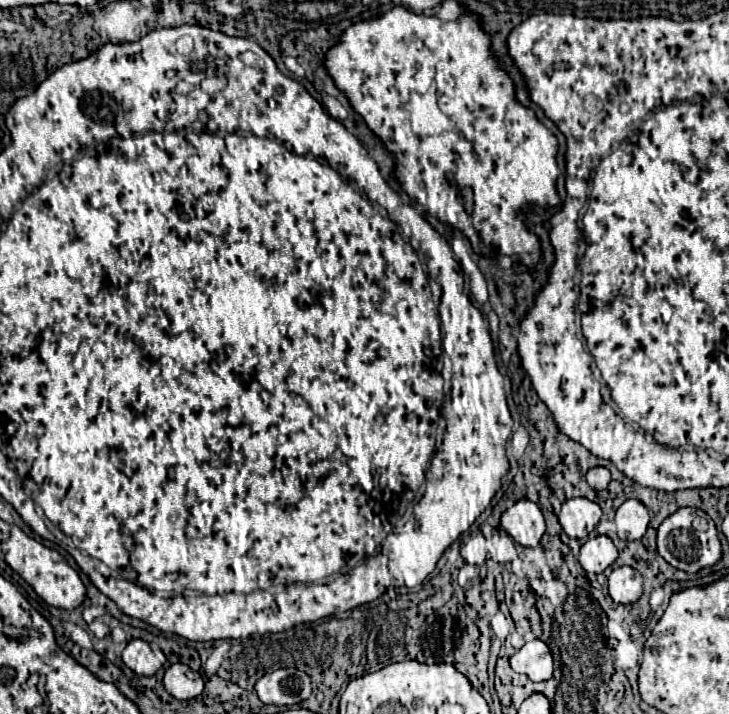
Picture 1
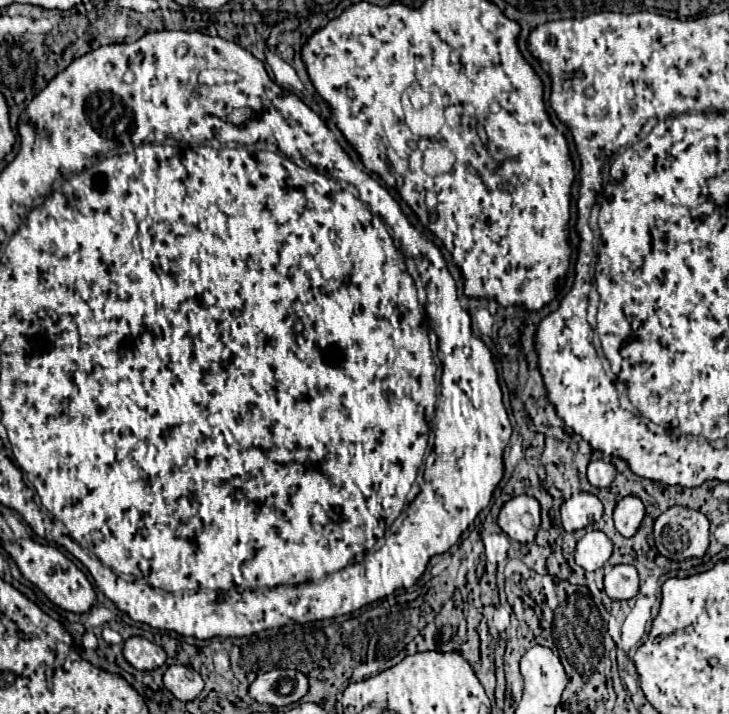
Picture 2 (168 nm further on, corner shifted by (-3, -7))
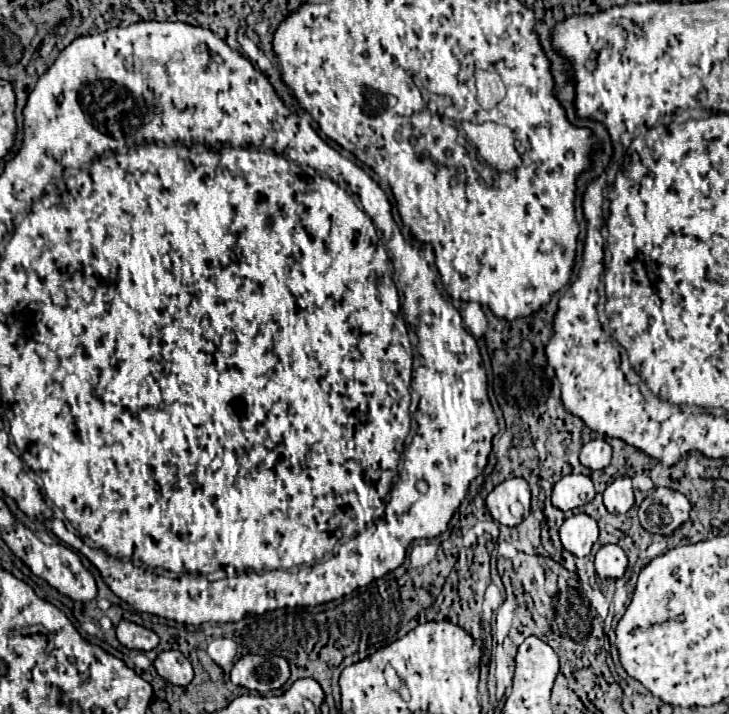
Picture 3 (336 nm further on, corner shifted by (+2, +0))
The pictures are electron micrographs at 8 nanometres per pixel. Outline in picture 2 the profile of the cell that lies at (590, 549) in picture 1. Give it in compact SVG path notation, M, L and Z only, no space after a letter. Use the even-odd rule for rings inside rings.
M589 531L575 549L575 561L579 567L583 567L587 573L593 573L601 569L613 553L611 539L601 531Z

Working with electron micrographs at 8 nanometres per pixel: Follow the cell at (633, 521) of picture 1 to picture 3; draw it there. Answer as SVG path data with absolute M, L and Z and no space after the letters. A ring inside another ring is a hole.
M628 476L616 478L606 490L604 490L604 506L612 514L626 514L634 504L634 490L632 480Z

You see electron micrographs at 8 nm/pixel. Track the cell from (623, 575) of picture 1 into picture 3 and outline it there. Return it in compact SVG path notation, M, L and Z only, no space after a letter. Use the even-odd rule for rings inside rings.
M606 544L596 552L594 566L602 578L622 578L628 568L628 558L620 546Z

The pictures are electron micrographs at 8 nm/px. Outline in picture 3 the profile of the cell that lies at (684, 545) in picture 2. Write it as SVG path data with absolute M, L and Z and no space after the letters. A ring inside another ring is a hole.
M672 488L650 490L638 508L642 528L664 536L672 534L682 522L686 522L688 514L690 514L688 498Z

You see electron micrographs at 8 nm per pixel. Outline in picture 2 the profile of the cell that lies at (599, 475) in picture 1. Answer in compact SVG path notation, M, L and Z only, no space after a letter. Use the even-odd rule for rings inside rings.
M591 461L587 467L587 479L593 487L605 489L615 479L615 467L607 461Z

